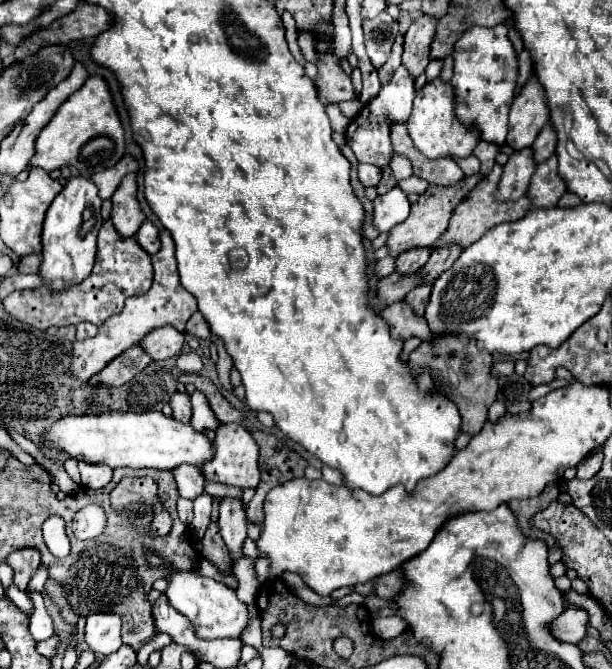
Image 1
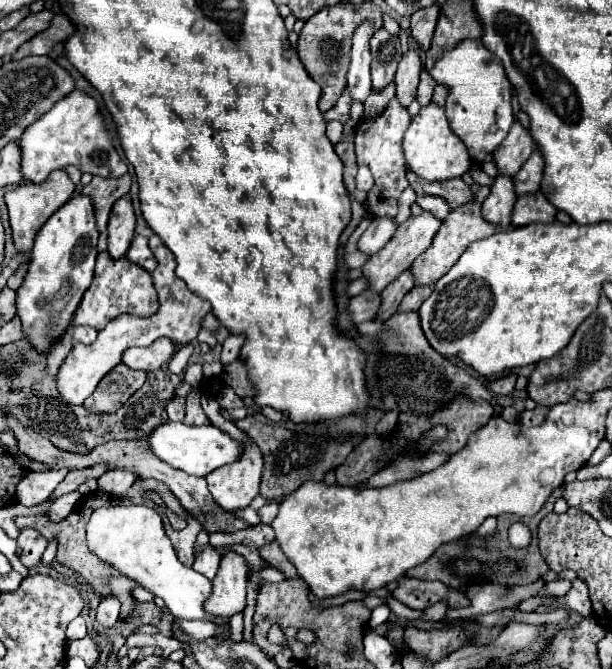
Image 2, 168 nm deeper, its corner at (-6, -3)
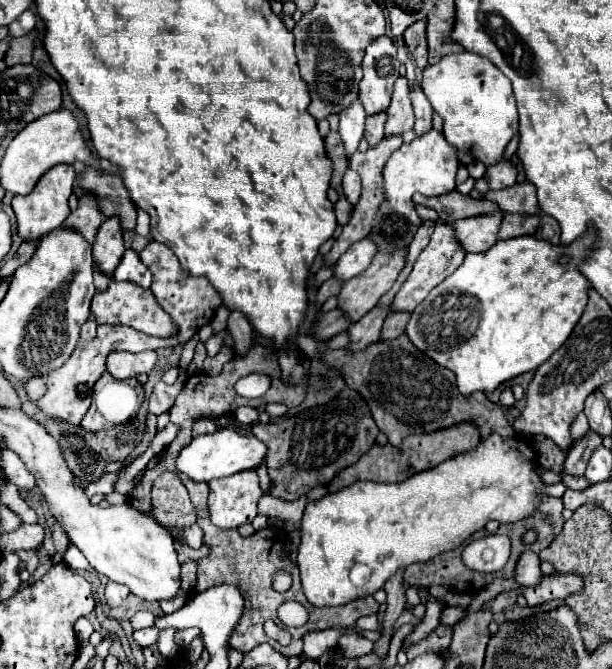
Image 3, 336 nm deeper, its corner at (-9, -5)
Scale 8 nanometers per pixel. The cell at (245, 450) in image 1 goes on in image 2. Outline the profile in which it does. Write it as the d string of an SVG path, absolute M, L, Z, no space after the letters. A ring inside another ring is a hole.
M242 442L242 458L206 476L214 500L228 512L246 508L256 496L262 476L262 452L254 442Z

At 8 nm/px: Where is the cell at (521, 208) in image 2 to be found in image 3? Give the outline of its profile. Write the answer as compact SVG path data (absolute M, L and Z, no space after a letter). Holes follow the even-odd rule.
M505 214L499 228L499 240L509 240L517 236L535 234L539 226L539 216L519 216L519 214Z

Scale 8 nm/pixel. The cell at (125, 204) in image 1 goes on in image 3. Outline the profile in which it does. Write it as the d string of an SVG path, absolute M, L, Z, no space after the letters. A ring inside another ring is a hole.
M107 218L93 242L93 260L95 266L105 274L111 276L113 270L117 268L117 264L121 262L125 252L123 246L123 232L119 228L119 222L115 218Z

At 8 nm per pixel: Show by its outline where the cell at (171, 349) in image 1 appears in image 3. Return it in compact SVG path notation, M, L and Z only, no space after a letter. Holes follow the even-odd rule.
M111 352L107 364L107 372L115 376L117 380L127 380L139 374L149 374L151 368L157 362L155 352L141 352L141 354L131 354L131 352Z

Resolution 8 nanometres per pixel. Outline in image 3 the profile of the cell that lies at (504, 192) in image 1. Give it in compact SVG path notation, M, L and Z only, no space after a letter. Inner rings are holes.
M491 214L491 216L475 216L455 222L445 222L453 228L457 242L465 248L465 252L487 252L489 246L497 242L497 230L501 224L503 214Z

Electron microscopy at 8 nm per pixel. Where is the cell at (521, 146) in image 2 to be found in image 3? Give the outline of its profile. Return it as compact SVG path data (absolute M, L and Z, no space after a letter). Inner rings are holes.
M505 160L487 168L487 174L485 174L485 180L489 182L491 190L509 188L509 186L515 184L515 178L517 178L517 170L513 168L511 162L505 162Z

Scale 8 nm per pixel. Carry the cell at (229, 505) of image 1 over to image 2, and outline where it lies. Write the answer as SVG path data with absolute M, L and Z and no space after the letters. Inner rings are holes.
M230 550L222 556L216 578L212 580L212 596L206 602L206 612L218 616L218 624L228 624L230 616L242 612L246 606L248 562L242 554Z

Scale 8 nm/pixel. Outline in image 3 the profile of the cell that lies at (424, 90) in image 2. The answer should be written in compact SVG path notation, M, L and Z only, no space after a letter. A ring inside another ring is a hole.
M415 88L411 92L411 104L413 104L413 110L415 110L415 134L421 136L425 132L431 130L431 116L433 116L433 108L429 104L429 100L425 100L425 94L421 88Z

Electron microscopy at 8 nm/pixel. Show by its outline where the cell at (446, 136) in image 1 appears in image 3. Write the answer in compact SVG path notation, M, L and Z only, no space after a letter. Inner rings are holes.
M429 130L427 134L415 138L409 144L403 144L383 166L383 192L385 200L381 202L381 208L377 210L373 228L369 232L369 238L377 244L377 252L395 252L401 248L407 248L423 224L419 218L413 194L419 192L423 196L441 196L455 190L455 174L459 168L457 150L447 144L441 132Z

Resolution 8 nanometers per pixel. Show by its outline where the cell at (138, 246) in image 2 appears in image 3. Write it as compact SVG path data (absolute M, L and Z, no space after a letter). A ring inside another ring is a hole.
M127 250L121 264L117 266L117 270L111 276L113 280L129 280L141 288L149 288L151 286L151 272L149 268L145 268L139 260L139 254L133 250Z

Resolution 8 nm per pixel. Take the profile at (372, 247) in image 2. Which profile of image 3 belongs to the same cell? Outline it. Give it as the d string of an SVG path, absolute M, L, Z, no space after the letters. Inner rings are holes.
M367 238L359 240L357 244L351 244L351 248L335 262L333 276L345 282L351 280L353 276L361 274L371 264L375 252L377 252L377 246Z

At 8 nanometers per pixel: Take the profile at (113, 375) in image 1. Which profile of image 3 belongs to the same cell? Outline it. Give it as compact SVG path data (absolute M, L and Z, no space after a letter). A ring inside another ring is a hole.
M105 372L101 380L97 380L93 404L81 422L81 428L85 432L109 430L137 416L139 406L145 400L143 386L135 378L121 380L119 384L113 384L113 388L111 382L115 382L115 378L109 372Z

